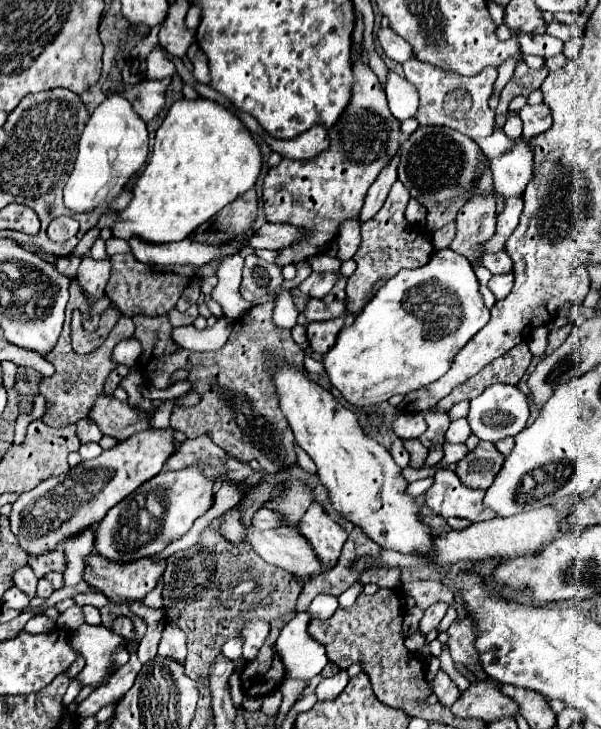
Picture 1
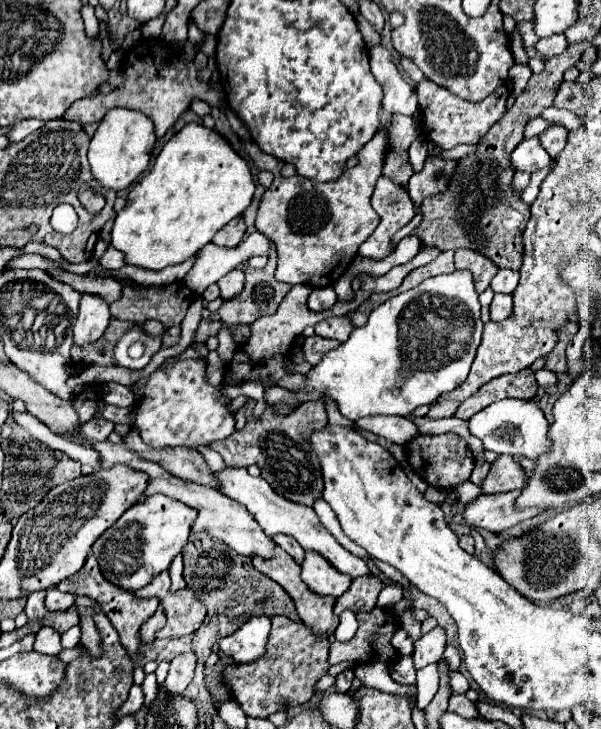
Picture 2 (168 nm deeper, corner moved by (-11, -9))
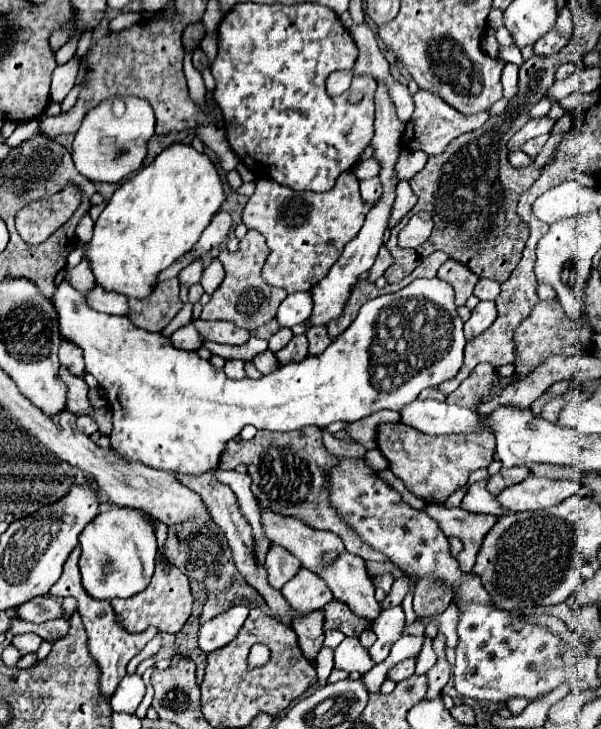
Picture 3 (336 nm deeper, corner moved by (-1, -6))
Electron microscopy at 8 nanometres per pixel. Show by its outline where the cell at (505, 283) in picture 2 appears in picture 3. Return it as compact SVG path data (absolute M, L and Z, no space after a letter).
M479 279L479 283L475 285L475 291L473 295L479 297L479 299L485 299L485 301L495 301L497 295L499 295L499 283L497 281L491 281L491 279Z

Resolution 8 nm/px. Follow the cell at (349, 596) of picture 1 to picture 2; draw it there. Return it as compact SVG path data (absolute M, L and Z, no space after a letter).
M345 610L341 616L339 616L339 626L337 626L337 640L349 640L357 630L357 618L355 618L355 612L353 610Z

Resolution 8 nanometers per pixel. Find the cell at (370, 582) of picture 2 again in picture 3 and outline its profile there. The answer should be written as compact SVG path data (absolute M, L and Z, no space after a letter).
M333 601L329 605L325 605L325 623L323 623L323 629L329 631L329 629L337 629L345 635L355 635L359 637L365 629L365 619L359 619L357 615L351 613L351 609L345 605L345 603L339 603L339 601Z

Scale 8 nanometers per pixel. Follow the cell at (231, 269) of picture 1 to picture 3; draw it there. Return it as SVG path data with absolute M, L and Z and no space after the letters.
M213 259L213 263L209 267L205 267L203 271L203 277L201 277L201 285L205 289L205 293L213 293L213 289L217 289L221 285L221 279L225 277L225 271L223 271L223 265L219 259Z

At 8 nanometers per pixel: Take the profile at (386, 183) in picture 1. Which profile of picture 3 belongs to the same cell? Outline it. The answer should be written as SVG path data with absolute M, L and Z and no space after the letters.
M374 158L367 159L367 161L361 161L357 167L355 167L355 175L359 180L369 179L379 174L381 169L380 164Z

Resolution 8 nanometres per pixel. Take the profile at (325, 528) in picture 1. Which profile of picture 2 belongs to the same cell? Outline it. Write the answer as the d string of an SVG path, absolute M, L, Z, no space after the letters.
M305 552L301 578L313 592L335 598L341 596L351 584L351 578L343 576L343 572L335 572L335 568L331 568L331 564L327 564L319 552Z

